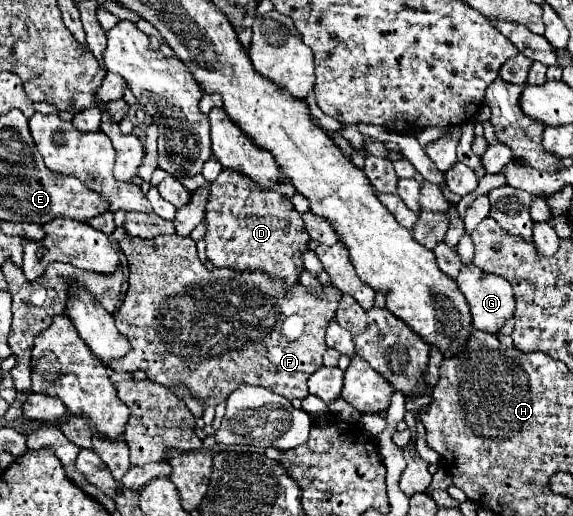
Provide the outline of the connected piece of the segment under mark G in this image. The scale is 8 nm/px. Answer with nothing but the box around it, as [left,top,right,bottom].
[455,263,515,333]

